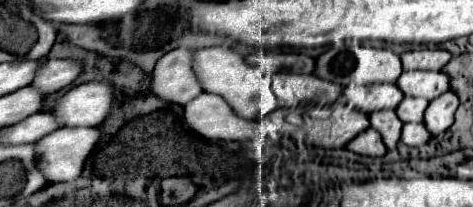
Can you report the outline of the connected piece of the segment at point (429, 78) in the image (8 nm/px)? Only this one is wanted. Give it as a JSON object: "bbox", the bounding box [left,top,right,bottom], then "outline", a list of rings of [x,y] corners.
{"bbox":[397,71,447,101],"outline":[[[407,71],[397,79],[397,87],[407,97],[411,95],[433,101],[447,91],[447,77],[441,71]]]}

